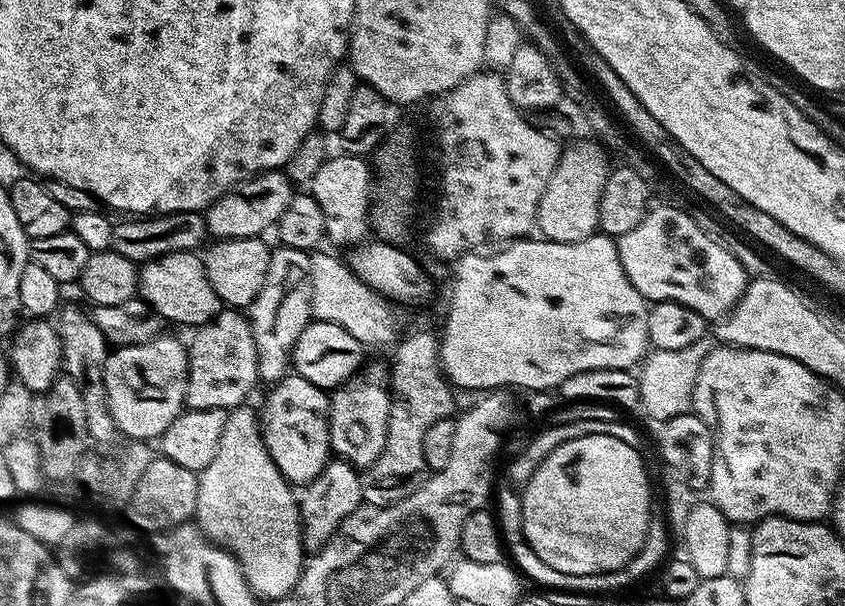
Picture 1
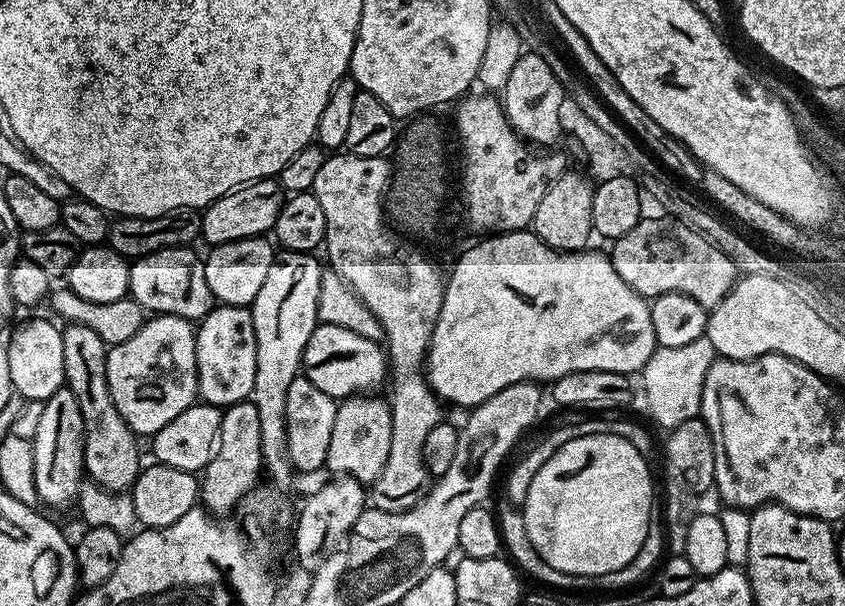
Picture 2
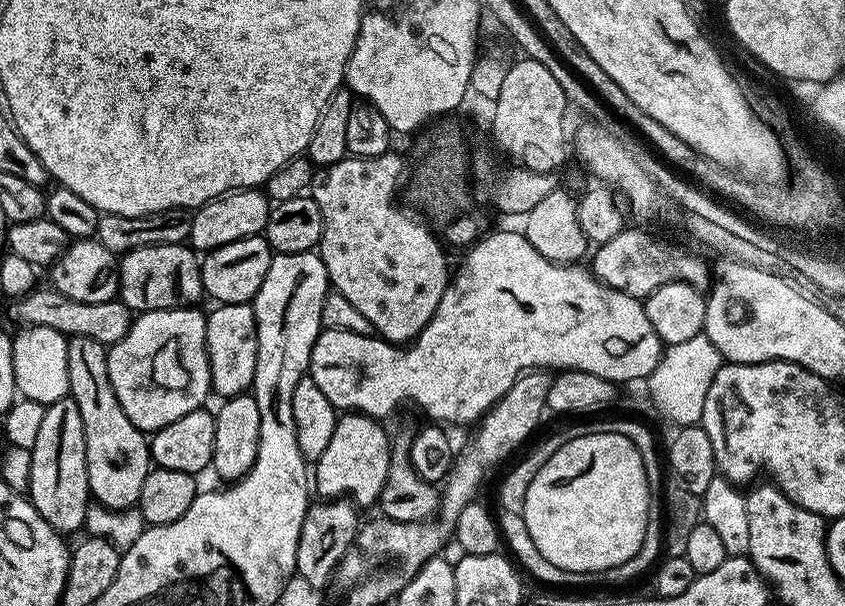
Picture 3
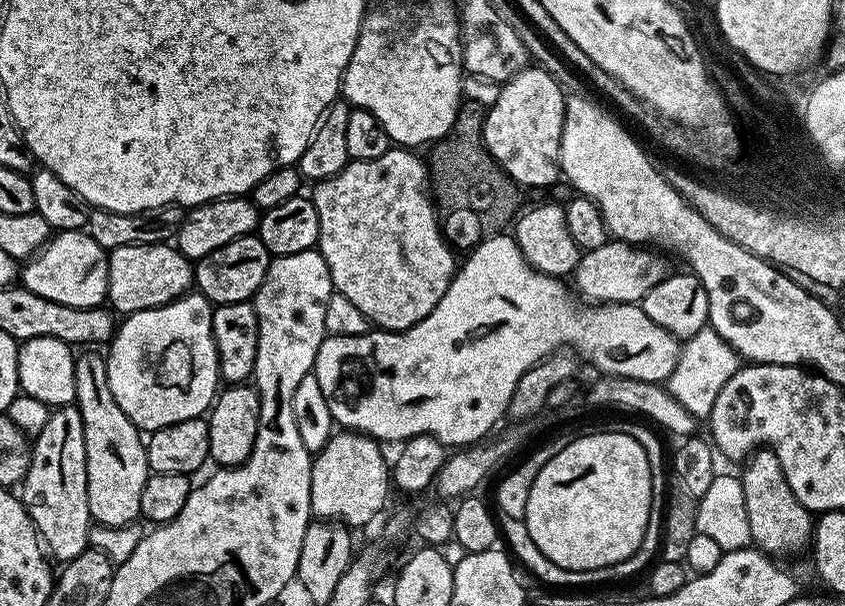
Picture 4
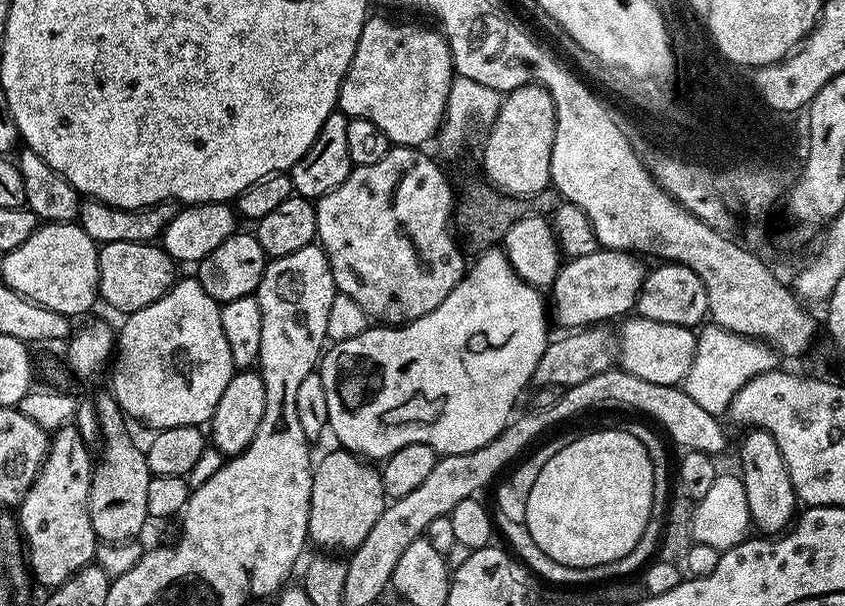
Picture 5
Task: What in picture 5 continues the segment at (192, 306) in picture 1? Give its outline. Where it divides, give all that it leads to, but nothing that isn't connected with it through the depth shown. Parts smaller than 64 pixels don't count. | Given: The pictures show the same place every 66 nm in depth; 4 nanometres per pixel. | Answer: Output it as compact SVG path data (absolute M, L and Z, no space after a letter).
M110 242L99 245L98 286L99 299L104 300L119 314L137 312L150 302L158 302L162 294L171 290L178 279L177 261L164 251L159 243L135 244L134 242Z

